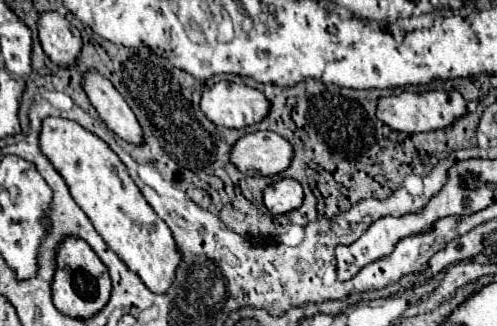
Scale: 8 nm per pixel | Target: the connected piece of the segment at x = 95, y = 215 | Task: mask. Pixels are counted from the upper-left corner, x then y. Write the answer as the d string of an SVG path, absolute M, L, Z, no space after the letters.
M45 117L39 133L39 149L51 161L55 171L69 185L71 197L85 211L95 231L103 237L111 251L139 275L153 291L165 293L173 281L181 255L175 249L173 235L165 221L151 209L117 153L105 145L95 133L89 133L77 121L63 117Z

